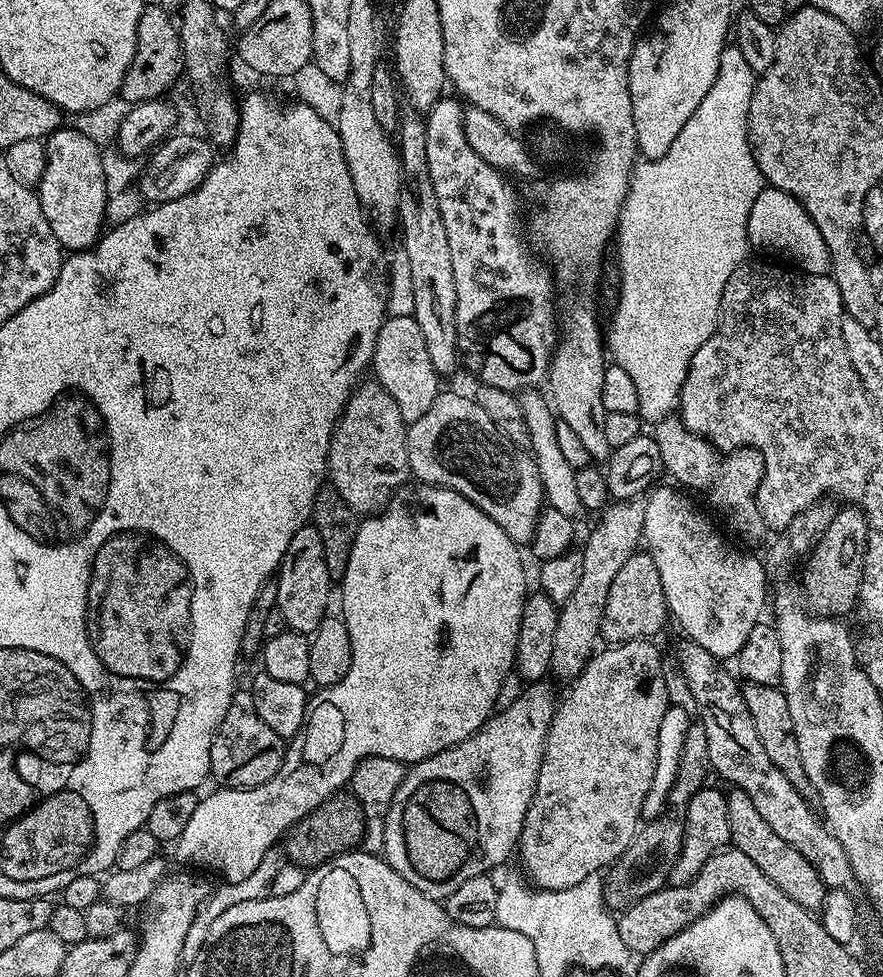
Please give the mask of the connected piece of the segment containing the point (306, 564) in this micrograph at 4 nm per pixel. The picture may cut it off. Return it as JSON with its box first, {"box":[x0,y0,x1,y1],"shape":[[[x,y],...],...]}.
{"box":[274,522,334,634],"shape":[[[309,522],[304,524],[290,538],[290,546],[286,546],[286,554],[280,560],[280,566],[274,578],[278,582],[278,602],[276,611],[282,614],[285,625],[291,631],[311,634],[329,615],[328,599],[333,599],[334,582],[326,570],[326,553],[322,551],[322,538],[315,526]]]}

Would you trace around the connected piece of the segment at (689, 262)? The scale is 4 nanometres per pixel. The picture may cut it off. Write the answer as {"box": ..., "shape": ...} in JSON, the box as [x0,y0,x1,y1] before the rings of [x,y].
{"box":[606,50,766,422],"shape":[[[725,50],[722,58],[718,58],[718,74],[714,78],[714,86],[710,86],[710,94],[706,94],[698,110],[690,114],[686,126],[682,126],[670,150],[666,150],[666,154],[662,154],[662,158],[657,160],[641,159],[632,169],[632,181],[628,187],[626,202],[620,211],[620,222],[614,237],[614,250],[616,248],[620,254],[620,293],[616,296],[616,313],[612,316],[612,326],[609,329],[607,327],[606,330],[606,348],[614,363],[622,366],[626,374],[630,374],[630,379],[638,390],[638,415],[641,421],[659,422],[677,411],[682,382],[686,382],[690,362],[694,354],[698,354],[698,346],[702,346],[702,342],[706,342],[706,338],[714,334],[716,324],[720,320],[720,303],[722,294],[726,290],[726,282],[730,282],[730,274],[734,274],[734,270],[738,270],[738,266],[749,259],[750,245],[746,222],[750,218],[750,206],[754,206],[754,198],[758,198],[758,194],[766,186],[764,175],[760,173],[756,165],[752,144],[748,141],[748,111],[757,79],[758,73],[750,70],[746,58],[742,58],[740,52]]]}

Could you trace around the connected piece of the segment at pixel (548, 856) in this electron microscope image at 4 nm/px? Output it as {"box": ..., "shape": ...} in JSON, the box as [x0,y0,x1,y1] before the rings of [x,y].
{"box":[518,638,670,890],"shape":[[[648,638],[631,640],[625,644],[605,647],[597,651],[589,660],[587,666],[582,669],[579,676],[571,681],[569,690],[559,701],[556,712],[552,716],[552,724],[548,727],[548,737],[544,740],[544,757],[538,770],[538,782],[532,795],[530,806],[526,810],[526,818],[522,826],[520,843],[518,845],[518,857],[524,863],[523,875],[535,887],[549,888],[550,890],[566,890],[570,886],[578,886],[582,878],[597,875],[601,870],[607,869],[616,863],[631,845],[641,827],[640,811],[644,808],[644,799],[656,780],[656,755],[660,752],[660,727],[664,724],[664,715],[668,712],[670,698],[666,694],[666,682],[664,681],[665,661],[660,661],[660,652],[652,645]]]}

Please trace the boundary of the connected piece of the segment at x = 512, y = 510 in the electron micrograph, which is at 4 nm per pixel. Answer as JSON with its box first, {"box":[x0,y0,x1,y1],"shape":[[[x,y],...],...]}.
{"box":[408,391,546,546],"shape":[[[441,391],[430,410],[408,425],[408,457],[411,475],[419,483],[440,484],[470,498],[518,546],[531,541],[546,504],[536,461],[504,437],[471,395]]]}

